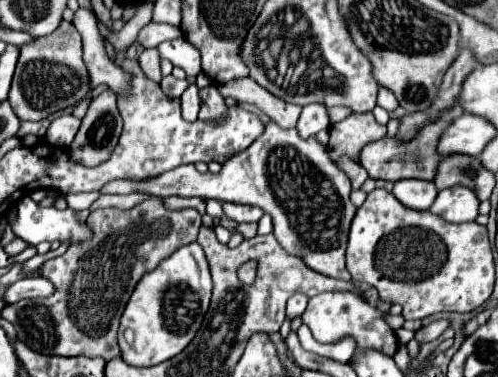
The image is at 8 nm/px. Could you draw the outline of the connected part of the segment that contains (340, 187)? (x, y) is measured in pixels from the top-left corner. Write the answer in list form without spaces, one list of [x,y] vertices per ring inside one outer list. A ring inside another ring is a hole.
[[[268,122],[264,134],[256,138],[244,152],[230,158],[220,174],[200,174],[194,164],[178,166],[142,182],[114,180],[102,186],[100,194],[132,194],[144,192],[150,196],[200,196],[220,202],[252,204],[262,208],[274,220],[274,236],[280,246],[304,260],[314,272],[338,280],[350,280],[344,254],[350,222],[356,206],[350,202],[350,178],[330,162],[326,148],[316,138],[302,140],[298,130],[284,130],[276,122]]]

